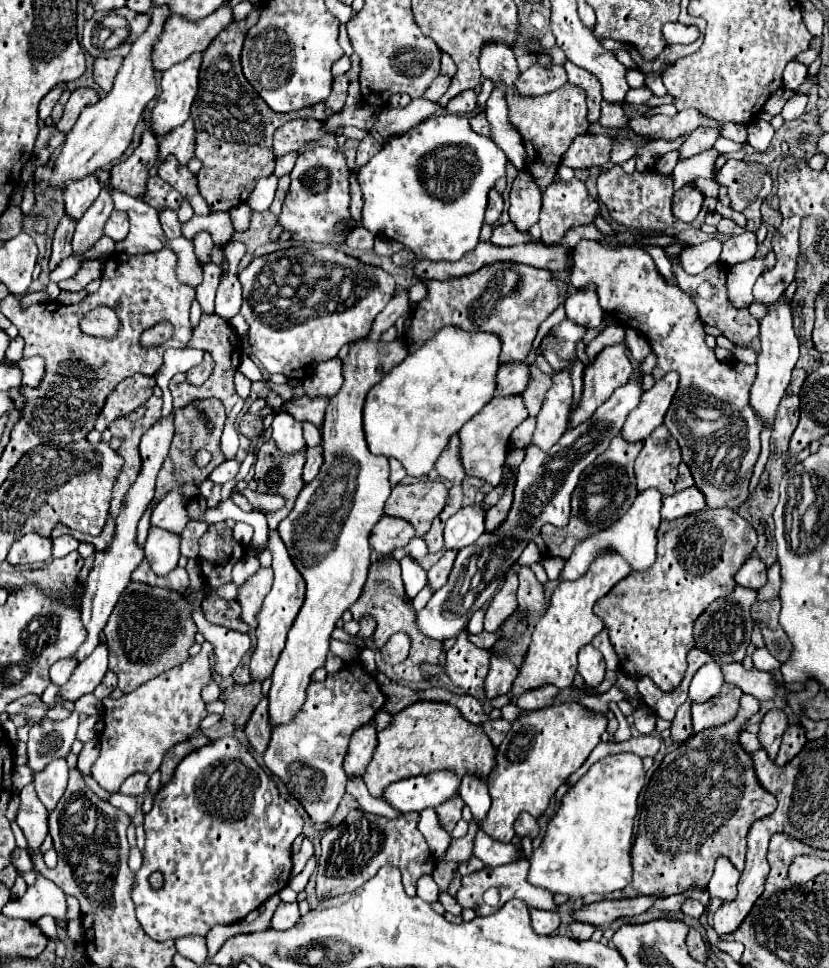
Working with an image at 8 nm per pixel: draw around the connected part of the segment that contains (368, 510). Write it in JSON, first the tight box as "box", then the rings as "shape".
{"box":[268,339,408,725],"shape":[[[356,339],[350,343],[348,355],[342,359],[344,383],[342,383],[340,391],[328,401],[326,415],[324,415],[324,425],[322,425],[324,463],[320,467],[320,473],[316,475],[316,479],[312,483],[304,485],[304,489],[300,491],[300,495],[296,499],[294,509],[276,527],[296,569],[300,571],[300,575],[306,581],[306,597],[304,597],[304,605],[302,605],[294,625],[288,631],[286,647],[284,647],[284,651],[276,663],[274,675],[272,675],[272,687],[268,693],[270,723],[272,725],[290,723],[294,719],[296,709],[302,707],[306,687],[310,683],[310,675],[318,667],[322,667],[326,661],[328,641],[330,641],[332,629],[336,627],[336,621],[342,617],[342,613],[346,609],[350,609],[352,603],[356,603],[356,599],[360,597],[362,587],[366,583],[366,575],[368,575],[368,567],[370,567],[370,553],[372,553],[370,543],[368,543],[368,535],[370,535],[374,523],[378,523],[378,519],[384,515],[384,503],[390,495],[392,485],[388,483],[388,459],[384,459],[382,455],[372,455],[366,447],[364,429],[362,429],[362,407],[364,407],[366,391],[376,381],[380,381],[386,371],[396,367],[406,355],[408,355],[408,351],[400,339],[392,341],[392,343]]]}

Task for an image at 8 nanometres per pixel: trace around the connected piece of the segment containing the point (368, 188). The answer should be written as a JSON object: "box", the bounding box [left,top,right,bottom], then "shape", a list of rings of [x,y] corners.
{"box":[350,115,506,261],"shape":[[[432,115],[424,123],[408,129],[404,135],[390,139],[378,155],[370,159],[358,173],[358,183],[364,191],[362,219],[350,221],[350,227],[364,227],[374,235],[398,239],[416,253],[418,259],[430,261],[456,261],[464,253],[478,245],[480,229],[484,223],[484,211],[488,203],[488,191],[496,179],[506,175],[506,155],[492,143],[490,137],[482,137],[472,131],[470,123],[462,115]]]}

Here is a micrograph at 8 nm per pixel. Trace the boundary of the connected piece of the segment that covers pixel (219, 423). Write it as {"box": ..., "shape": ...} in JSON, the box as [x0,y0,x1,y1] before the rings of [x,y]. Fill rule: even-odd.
{"box":[154,399,226,501],"shape":[[[206,399],[206,401],[200,401],[200,403],[196,403],[196,405],[188,405],[188,407],[184,407],[184,409],[180,409],[180,411],[174,413],[174,439],[172,439],[172,447],[170,447],[168,459],[166,459],[164,467],[160,469],[160,473],[158,473],[156,497],[154,497],[156,501],[162,501],[164,495],[166,495],[172,487],[178,487],[178,485],[184,489],[186,499],[190,499],[192,495],[196,495],[196,483],[204,481],[204,479],[212,473],[212,469],[214,469],[216,465],[220,465],[220,463],[226,461],[226,457],[224,457],[224,453],[222,453],[222,449],[220,449],[220,435],[222,435],[224,419],[226,419],[226,411],[224,411],[224,405],[222,405],[218,399]],[[206,421],[212,421],[212,423],[214,423],[214,429],[212,429],[210,435],[206,433]],[[200,449],[206,449],[206,451],[210,451],[210,453],[214,455],[214,459],[212,459],[206,467],[202,467],[202,469],[198,469],[198,467],[192,465],[194,453],[200,451]],[[184,465],[186,465],[186,467],[190,465],[190,477],[192,477],[192,479],[190,479],[190,477],[186,479],[188,485],[182,485],[182,479],[178,479],[178,473],[182,473],[182,467],[184,467]]]}

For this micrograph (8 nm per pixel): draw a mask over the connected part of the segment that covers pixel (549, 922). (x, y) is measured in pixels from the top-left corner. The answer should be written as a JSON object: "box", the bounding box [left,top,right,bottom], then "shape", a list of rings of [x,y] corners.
{"box":[530,911,560,935],"shape":[[[530,911],[532,929],[538,935],[552,935],[560,927],[560,915],[552,911]]]}

